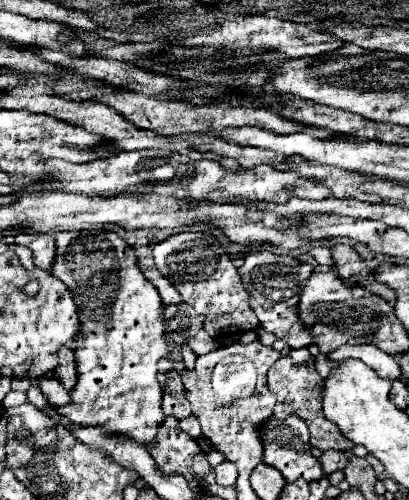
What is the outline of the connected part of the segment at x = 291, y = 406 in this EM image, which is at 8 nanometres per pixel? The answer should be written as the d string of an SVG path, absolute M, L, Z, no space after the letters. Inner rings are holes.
M287 356L279 358L277 364L273 364L273 368L269 370L267 382L269 382L271 392L277 396L277 404L275 404L275 412L273 412L275 418L289 418L289 416L299 416L299 418L309 418L309 420L317 418L317 414L321 410L323 378L315 370L313 358L309 358L303 364L293 364L291 358L287 358Z

